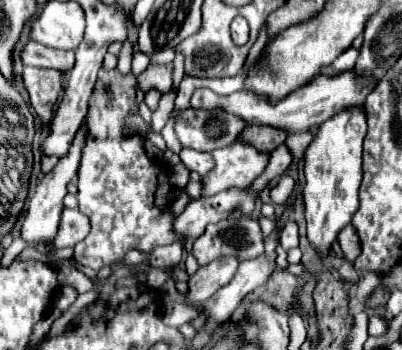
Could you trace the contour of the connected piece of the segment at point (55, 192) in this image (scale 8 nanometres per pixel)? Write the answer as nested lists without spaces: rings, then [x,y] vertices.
[[[81,127],[81,131],[77,133],[69,153],[59,159],[59,163],[55,165],[53,171],[49,171],[47,175],[43,175],[35,195],[29,199],[29,207],[27,207],[27,215],[21,227],[21,239],[29,245],[29,247],[37,247],[37,245],[49,245],[55,237],[57,231],[57,223],[61,219],[61,211],[63,211],[63,197],[67,195],[67,183],[77,179],[77,169],[79,169],[79,161],[81,161],[81,149],[83,149],[83,141],[85,141],[85,129]]]

